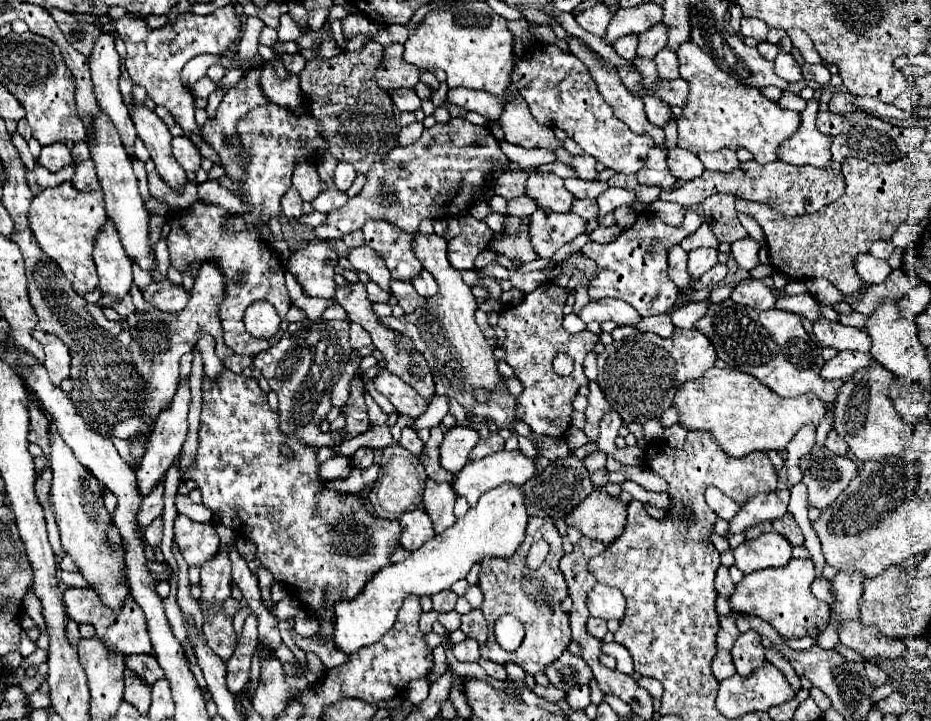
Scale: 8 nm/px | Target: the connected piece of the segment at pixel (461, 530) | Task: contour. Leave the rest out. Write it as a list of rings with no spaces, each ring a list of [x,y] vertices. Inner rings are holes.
[[[501,484],[497,490],[489,490],[489,494],[479,498],[475,508],[467,510],[467,514],[443,534],[425,542],[425,546],[409,554],[403,562],[381,568],[371,580],[367,580],[361,594],[355,598],[335,604],[335,648],[345,654],[353,654],[363,646],[379,642],[381,636],[395,624],[397,612],[409,594],[419,598],[433,596],[441,590],[447,590],[453,582],[465,578],[469,568],[483,558],[511,558],[525,540],[527,520],[529,514],[525,506],[525,494],[519,486]]]

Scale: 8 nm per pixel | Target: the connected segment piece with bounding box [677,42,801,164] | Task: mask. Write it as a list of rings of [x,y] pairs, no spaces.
[[[683,42],[677,50],[679,74],[689,82],[689,96],[683,106],[681,118],[677,118],[679,142],[677,146],[699,154],[703,150],[715,152],[721,148],[739,150],[747,148],[761,164],[773,162],[777,146],[799,128],[801,116],[791,110],[783,110],[777,102],[767,100],[757,88],[745,86],[735,78],[729,78],[697,44]]]

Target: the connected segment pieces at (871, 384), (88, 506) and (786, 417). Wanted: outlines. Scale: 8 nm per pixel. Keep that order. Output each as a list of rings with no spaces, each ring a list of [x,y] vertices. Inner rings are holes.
[[[873,360],[873,368],[857,372],[839,388],[835,402],[835,432],[849,444],[849,450],[859,462],[881,460],[891,454],[897,456],[905,450],[911,436],[909,426],[901,420],[893,402],[887,398],[891,382],[895,382],[895,376]]]
[[[51,420],[51,470],[53,470],[53,486],[51,486],[51,504],[55,508],[57,524],[61,530],[61,544],[65,552],[77,562],[81,574],[89,580],[89,584],[101,594],[101,600],[111,610],[121,610],[121,602],[125,602],[125,594],[129,594],[129,586],[121,582],[125,574],[125,552],[121,548],[111,548],[107,544],[107,526],[111,524],[111,516],[103,506],[103,498],[99,496],[99,480],[85,468],[69,446],[57,434],[57,428]]]
[[[713,368],[699,380],[681,384],[673,408],[679,412],[679,426],[709,432],[719,448],[731,458],[743,458],[755,450],[785,448],[805,424],[817,424],[825,416],[825,404],[815,394],[781,398],[757,378],[735,368]]]

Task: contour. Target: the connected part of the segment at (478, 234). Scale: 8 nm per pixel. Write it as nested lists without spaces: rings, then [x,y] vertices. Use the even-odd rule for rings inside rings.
[[[471,214],[459,216],[461,234],[449,240],[447,244],[447,258],[453,268],[469,270],[479,252],[485,250],[485,242],[493,238],[493,232],[483,220],[475,220]]]

